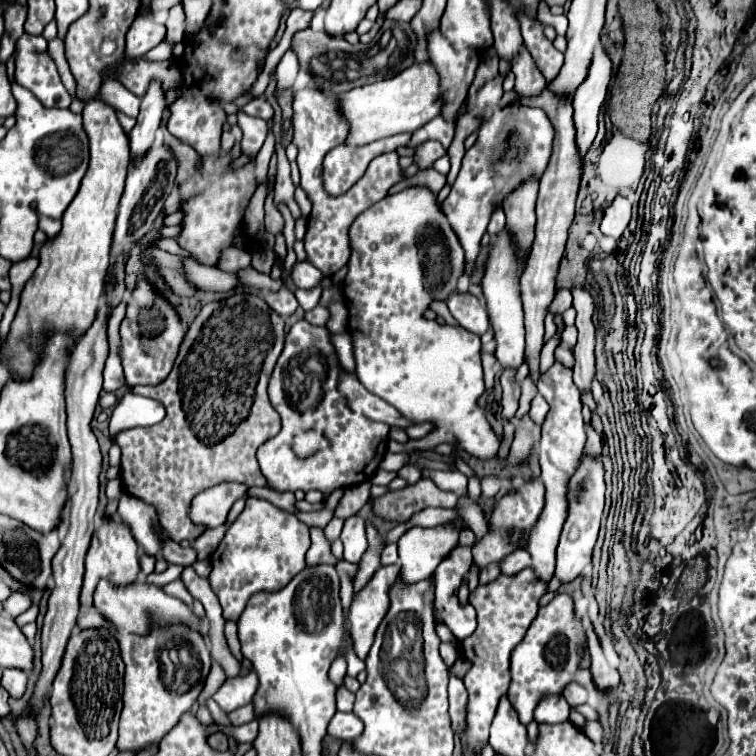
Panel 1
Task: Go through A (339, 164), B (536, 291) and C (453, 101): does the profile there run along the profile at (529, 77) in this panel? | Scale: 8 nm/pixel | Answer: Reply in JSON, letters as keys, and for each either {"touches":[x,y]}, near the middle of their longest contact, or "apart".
{"A":"apart","B":{"touches":[535,96]},"C":"apart"}

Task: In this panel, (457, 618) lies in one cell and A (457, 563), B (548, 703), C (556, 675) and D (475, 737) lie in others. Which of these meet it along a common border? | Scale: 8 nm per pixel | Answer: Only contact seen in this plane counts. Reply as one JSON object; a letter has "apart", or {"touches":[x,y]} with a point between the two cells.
{"A":{"touches":[447,599]},"B":"apart","C":"apart","D":{"touches":[475,617]}}

